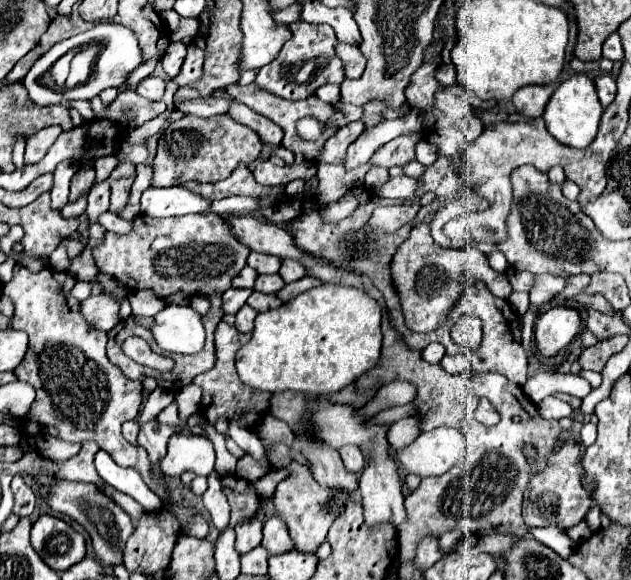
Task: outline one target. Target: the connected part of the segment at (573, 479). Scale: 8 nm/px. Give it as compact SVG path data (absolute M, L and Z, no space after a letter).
M564 444L560 450L556 450L550 456L546 470L542 474L536 474L530 478L530 484L526 488L524 508L522 508L526 526L528 528L556 526L560 530L566 530L566 528L582 522L586 510L592 504L592 498L590 498L590 490L586 490L582 486L580 478L582 478L580 448L578 448L578 444Z

